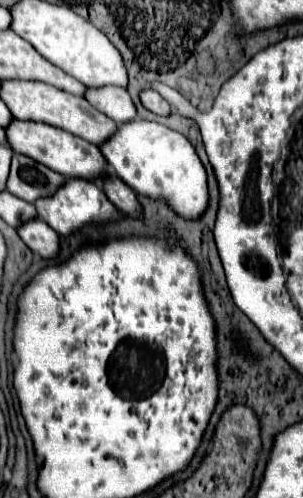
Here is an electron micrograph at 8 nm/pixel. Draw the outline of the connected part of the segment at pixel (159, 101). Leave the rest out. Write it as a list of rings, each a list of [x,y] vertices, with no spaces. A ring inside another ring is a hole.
[[[142,89],[140,91],[140,101],[146,109],[150,109],[156,115],[168,115],[170,113],[170,105],[152,89]]]

